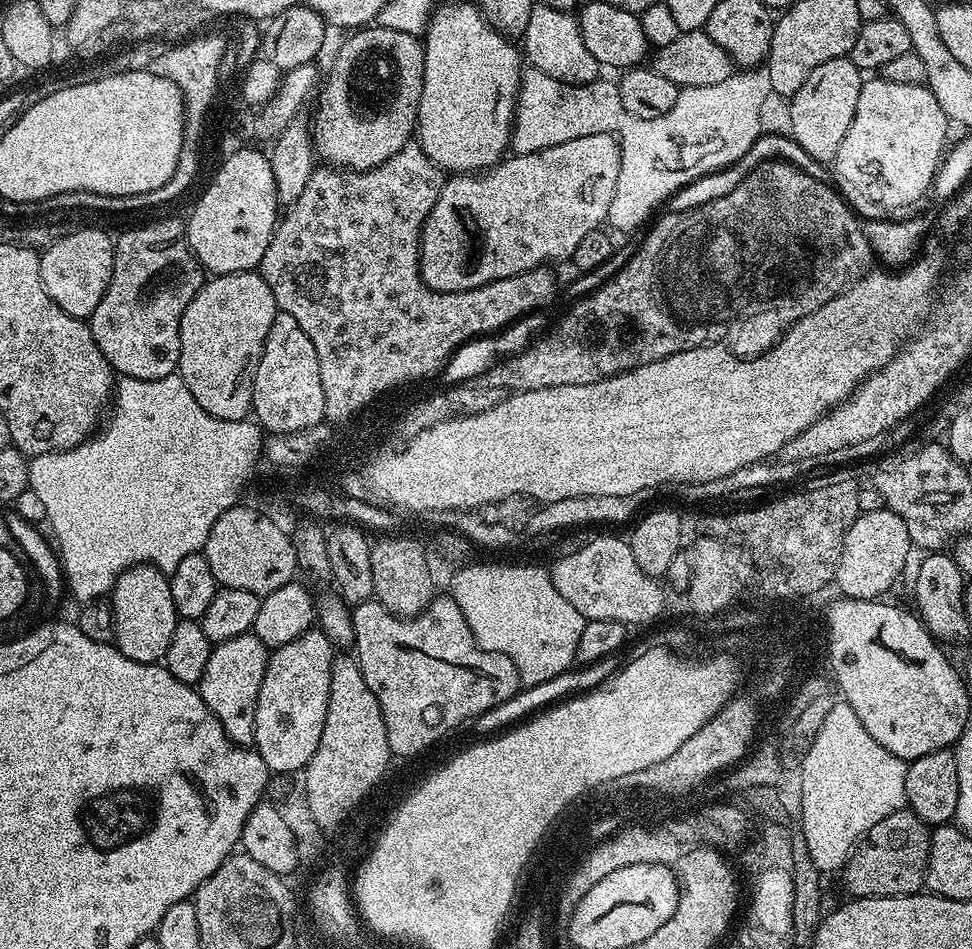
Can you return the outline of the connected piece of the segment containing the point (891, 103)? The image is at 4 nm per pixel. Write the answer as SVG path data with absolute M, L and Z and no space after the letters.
M879 78L865 79L860 85L854 122L850 122L850 130L846 130L846 138L842 138L842 146L838 146L834 161L834 180L836 176L839 193L861 217L867 218L884 218L895 208L914 203L933 186L936 171L946 152L944 139L948 136L948 128L950 121L946 114L942 114L938 98L934 98L925 85L902 86L899 82L886 82Z

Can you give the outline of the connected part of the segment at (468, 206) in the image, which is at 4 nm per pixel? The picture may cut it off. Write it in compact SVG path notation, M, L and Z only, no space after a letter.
M610 132L602 134L586 134L574 138L570 142L562 142L558 146L550 146L546 150L512 154L500 161L494 168L489 168L483 174L456 174L445 179L444 189L438 194L438 202L434 202L434 210L420 231L420 277L428 288L435 292L465 292L483 284L489 284L502 278L517 276L532 268L551 265L551 260L567 261L575 252L582 238L597 231L607 221L610 202L614 198L614 190L618 186L618 170L620 169L620 142Z

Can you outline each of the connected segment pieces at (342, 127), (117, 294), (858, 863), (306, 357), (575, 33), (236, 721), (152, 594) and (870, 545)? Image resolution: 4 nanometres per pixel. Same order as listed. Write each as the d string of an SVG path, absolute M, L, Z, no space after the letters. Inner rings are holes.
M368 26L349 36L352 37L341 46L328 72L324 89L323 84L319 89L320 105L316 108L316 124L314 120L314 147L325 165L337 170L365 172L398 154L398 150L413 139L424 85L424 45L417 37L402 34L402 30L379 26ZM360 92L377 100L377 104L352 104L352 100L359 98Z
M183 219L156 220L153 224L144 224L141 228L132 228L129 232L122 233L120 237L118 235L115 237L114 247L116 253L114 254L112 277L106 286L106 294L102 294L102 302L98 302L98 306L92 311L90 317L94 342L98 346L98 350L102 350L102 354L108 365L112 367L113 373L130 379L156 380L166 378L180 367L180 323L182 322L182 314L186 310L186 306L190 306L190 302L196 297L201 286L206 283L204 267L198 262L198 258L192 253L191 246L188 245L188 230Z
M907 807L882 818L852 849L844 863L844 888L852 898L861 896L912 896L925 887L928 875L928 851L932 833L929 825Z
M277 311L270 334L266 334L252 383L252 412L261 429L272 434L306 431L324 420L322 374L318 374L314 342L306 338L306 330L285 312Z
M543 2L533 5L522 37L522 50L531 67L538 68L559 81L581 85L599 79L600 65L582 40L577 19L571 13L554 10Z
M251 632L230 638L213 647L210 662L206 662L206 670L198 685L200 696L208 709L216 715L218 722L222 722L230 739L241 746L253 743L254 710L258 702L258 690L262 690L262 678L266 674L269 655L269 648Z
M135 564L116 579L110 593L110 607L114 625L114 647L134 662L160 664L166 654L166 646L170 646L170 637L174 635L174 626L178 619L174 598L170 598L168 576L152 564Z
M885 507L873 512L861 512L846 530L842 542L842 554L838 558L838 570L834 581L835 587L840 587L839 595L850 600L874 600L883 597L883 592L903 574L911 552L914 552L914 545L910 525L898 518L898 514Z

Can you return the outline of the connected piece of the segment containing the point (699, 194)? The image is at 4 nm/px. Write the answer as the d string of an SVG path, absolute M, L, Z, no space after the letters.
M768 133L762 134L759 139L756 140L754 146L752 146L742 158L736 160L735 163L728 165L726 168L717 169L715 172L701 176L699 179L680 188L679 191L667 201L667 211L682 213L684 211L693 210L704 203L712 203L716 199L724 197L726 194L732 192L732 190L734 190L749 173L754 171L756 167L769 161L777 160L788 162L794 167L798 167L800 170L804 171L804 173L812 176L812 178L816 178L818 181L827 181L830 176L829 167L812 158L810 154L807 154L806 150L804 150L802 146L799 146L792 137L787 135L784 136L776 136L774 134L768 135Z

